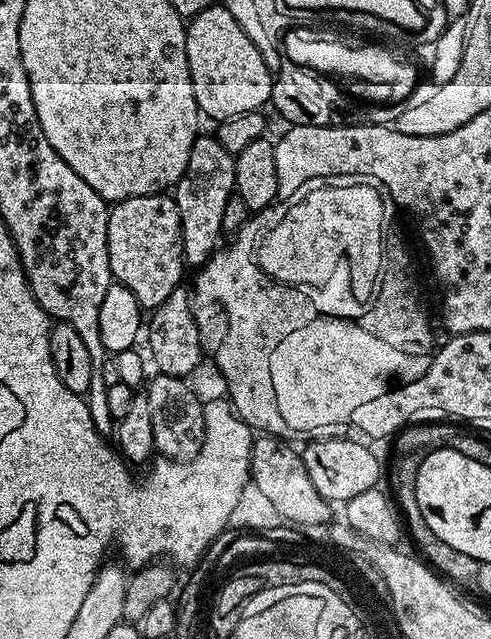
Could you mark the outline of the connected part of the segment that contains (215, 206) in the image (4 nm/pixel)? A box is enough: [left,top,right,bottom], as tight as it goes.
[172,133,235,269]

